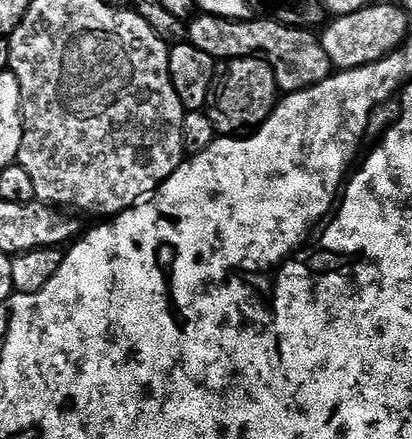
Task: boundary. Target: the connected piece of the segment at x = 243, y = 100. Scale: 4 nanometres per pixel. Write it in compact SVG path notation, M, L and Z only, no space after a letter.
M260 56L233 58L224 60L215 69L215 81L211 87L211 97L207 100L206 111L209 113L216 133L223 138L231 138L248 130L258 129L273 114L279 103L281 93L273 66Z

